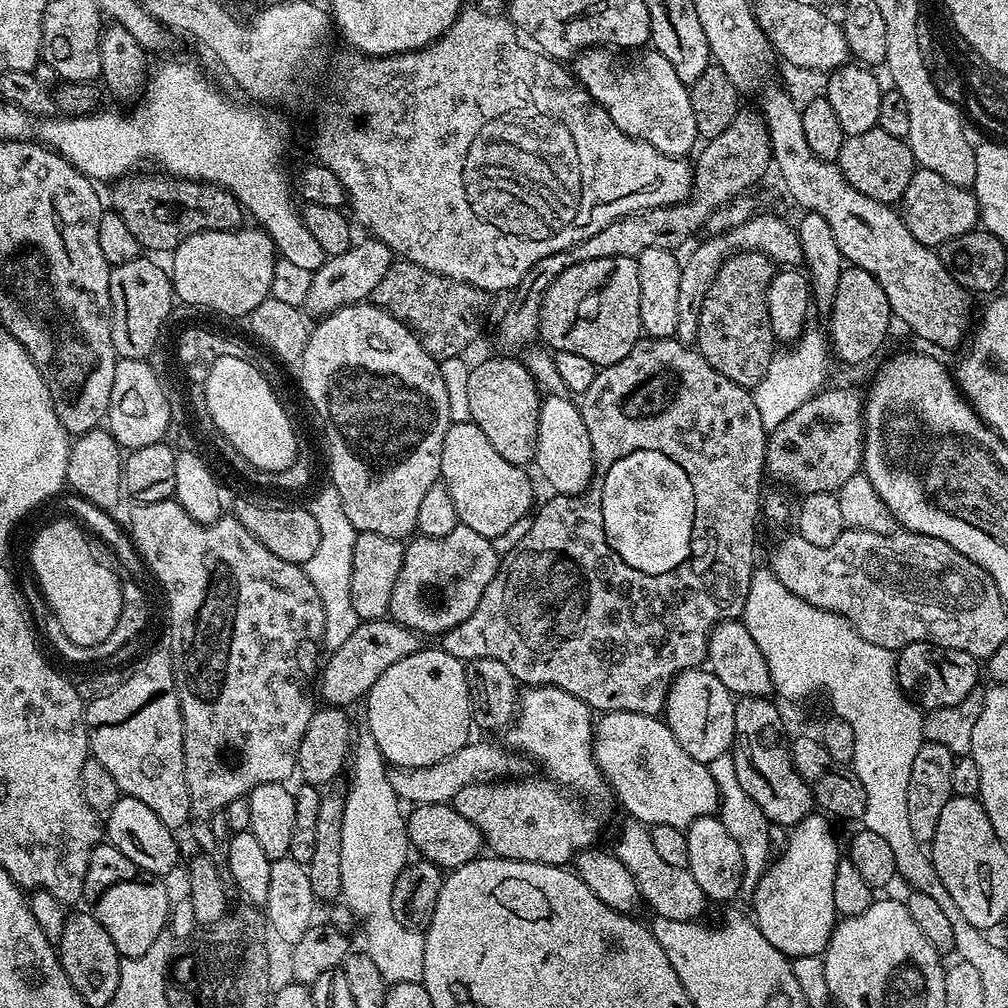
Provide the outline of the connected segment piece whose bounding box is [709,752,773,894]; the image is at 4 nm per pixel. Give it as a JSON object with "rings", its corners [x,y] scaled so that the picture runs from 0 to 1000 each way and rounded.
{"rings":[[[718,747],[706,754],[703,762],[714,789],[713,812],[720,819],[720,823],[724,823],[724,831],[732,835],[732,843],[736,847],[738,870],[734,876],[735,886],[745,887],[750,882],[750,876],[754,874],[756,867],[761,863],[764,850],[767,848],[765,847],[767,822],[760,808],[756,808],[752,796],[748,796],[748,792],[744,792],[744,788],[740,788],[740,784],[736,784],[736,779],[732,777],[731,761],[728,760],[725,747]]]}

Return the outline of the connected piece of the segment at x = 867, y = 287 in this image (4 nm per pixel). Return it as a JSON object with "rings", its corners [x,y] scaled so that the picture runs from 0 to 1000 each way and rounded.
{"rings":[[[838,265],[831,276],[831,288],[827,292],[827,304],[820,311],[820,332],[823,345],[837,361],[857,361],[877,341],[881,333],[881,324],[887,321],[883,300],[879,297],[879,288],[863,272],[854,266]]]}

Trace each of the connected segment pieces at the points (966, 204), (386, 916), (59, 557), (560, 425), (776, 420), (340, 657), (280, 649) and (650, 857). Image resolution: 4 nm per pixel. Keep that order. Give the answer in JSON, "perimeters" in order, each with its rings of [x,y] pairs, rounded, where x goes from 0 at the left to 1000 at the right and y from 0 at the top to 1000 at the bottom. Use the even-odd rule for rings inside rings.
{"perimeters":[[[[910,166],[908,173],[903,177],[903,185],[899,185],[897,189],[895,213],[903,232],[907,232],[911,240],[926,248],[942,240],[942,236],[950,236],[950,232],[965,229],[972,217],[968,195],[961,188],[951,187],[949,183],[938,181],[938,177],[927,173],[927,169],[914,166]]],[[[363,716],[352,719],[347,764],[348,760],[349,775],[345,778],[345,786],[340,787],[339,896],[352,907],[354,914],[359,915],[359,921],[361,917],[361,925],[365,928],[363,942],[385,977],[399,974],[416,976],[421,970],[425,945],[421,925],[399,919],[399,915],[391,911],[389,902],[391,875],[407,853],[403,810],[400,805],[397,807],[399,795],[391,786],[382,752],[375,744],[375,736],[371,736],[371,728],[367,728],[367,720]]],[[[56,514],[53,520],[46,521],[32,536],[32,567],[44,586],[51,610],[58,621],[62,621],[65,633],[77,641],[97,641],[97,637],[105,637],[113,621],[117,621],[117,609],[121,609],[121,575],[106,560],[94,556],[92,541],[87,540],[83,530],[84,525],[71,514]]],[[[541,392],[536,399],[534,411],[534,438],[530,461],[540,471],[540,476],[549,485],[549,489],[558,492],[573,492],[587,479],[587,439],[577,419],[577,411],[570,400],[567,401],[561,392]]],[[[799,328],[798,332],[785,342],[786,349],[775,348],[767,352],[764,367],[760,367],[760,375],[756,375],[756,379],[752,379],[746,389],[748,403],[752,403],[759,429],[767,429],[772,423],[776,423],[776,419],[780,419],[780,415],[784,415],[784,411],[788,411],[792,403],[796,403],[818,384],[817,372],[821,369],[823,345],[819,340],[818,330],[813,329]]],[[[382,613],[379,615],[359,615],[339,637],[339,641],[328,644],[326,653],[320,660],[315,671],[315,687],[322,690],[329,700],[346,700],[353,693],[364,691],[365,686],[379,673],[379,668],[387,665],[391,657],[399,653],[407,653],[407,649],[418,646],[419,632],[416,627],[399,621],[394,615]]],[[[173,494],[135,500],[132,505],[131,513],[125,517],[126,527],[146,566],[151,571],[155,570],[155,575],[163,582],[163,591],[167,594],[167,627],[171,630],[169,650],[175,664],[175,681],[179,684],[179,703],[183,713],[183,759],[185,780],[188,784],[188,824],[194,833],[195,842],[206,847],[212,840],[209,827],[209,813],[212,808],[225,802],[228,796],[245,791],[252,780],[263,776],[282,776],[287,773],[286,769],[294,766],[296,740],[300,736],[300,728],[304,728],[304,720],[308,720],[312,705],[310,687],[312,690],[312,676],[319,659],[317,638],[321,634],[323,609],[319,605],[319,593],[315,593],[315,585],[312,585],[312,577],[308,577],[301,563],[276,554],[276,550],[268,550],[268,546],[264,546],[264,542],[260,542],[260,538],[256,538],[256,534],[252,534],[248,526],[244,526],[244,522],[234,516],[233,511],[222,510],[210,520],[198,520],[188,514],[188,510],[185,510],[185,506],[181,506]]],[[[623,812],[620,814],[611,829],[609,848],[617,855],[617,859],[621,859],[621,863],[625,863],[625,871],[629,871],[633,879],[636,894],[640,898],[644,897],[651,909],[662,913],[694,913],[697,905],[704,900],[704,894],[696,879],[688,875],[688,867],[685,867],[682,861],[677,859],[664,859],[663,856],[657,855],[647,838],[646,824],[634,813]]]]}

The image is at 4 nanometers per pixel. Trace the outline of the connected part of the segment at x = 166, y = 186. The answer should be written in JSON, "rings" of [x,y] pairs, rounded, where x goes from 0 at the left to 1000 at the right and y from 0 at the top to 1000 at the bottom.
{"rings":[[[128,173],[112,182],[110,209],[116,210],[137,236],[140,247],[170,252],[185,236],[197,230],[229,230],[244,218],[234,193],[201,179],[180,179],[166,173]]]}

